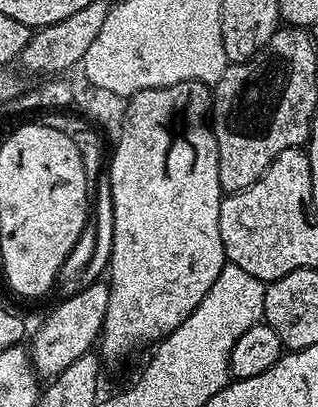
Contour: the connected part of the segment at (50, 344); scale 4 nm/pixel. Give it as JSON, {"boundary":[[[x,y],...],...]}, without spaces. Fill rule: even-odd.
{"boundary":[[[105,280],[94,281],[79,293],[62,301],[46,317],[46,322],[34,333],[34,342],[29,342],[28,352],[39,374],[57,375],[64,372],[80,355],[91,352],[102,335],[104,315],[108,311],[109,284]]]}

